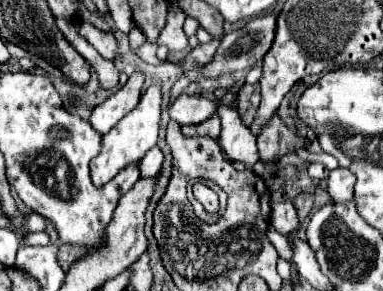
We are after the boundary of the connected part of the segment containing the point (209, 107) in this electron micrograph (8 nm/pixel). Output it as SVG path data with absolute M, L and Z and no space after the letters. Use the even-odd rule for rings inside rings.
M180 95L172 105L170 105L170 119L178 121L180 125L198 125L212 115L216 115L218 103L208 101L202 95Z

